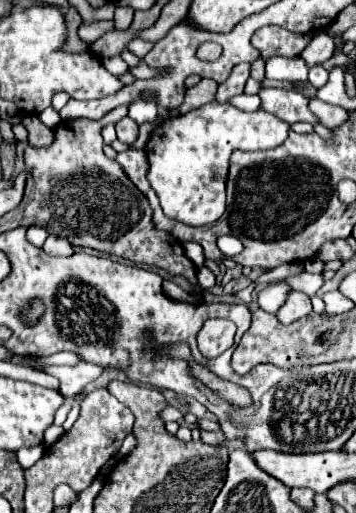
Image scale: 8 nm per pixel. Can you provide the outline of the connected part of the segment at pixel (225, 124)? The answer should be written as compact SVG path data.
M209 102L187 114L161 122L145 146L149 170L147 180L161 200L169 218L191 226L211 224L225 212L225 180L229 158L235 150L265 150L287 140L291 126L265 110L241 112L229 104Z

